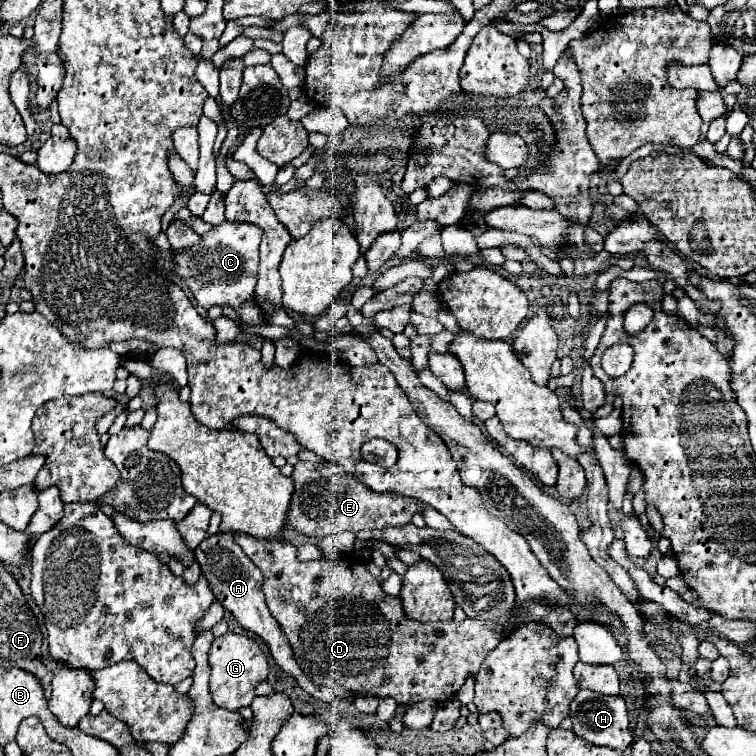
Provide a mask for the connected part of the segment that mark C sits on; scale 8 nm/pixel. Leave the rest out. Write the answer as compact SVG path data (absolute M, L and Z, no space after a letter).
M223 221L213 231L203 235L201 245L193 245L185 255L175 255L175 273L185 279L187 287L191 289L195 301L209 309L211 305L231 305L239 307L247 301L258 280L259 243L263 231L257 225L249 223L229 223Z

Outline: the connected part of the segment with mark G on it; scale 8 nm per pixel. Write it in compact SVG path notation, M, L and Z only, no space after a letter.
M225 633L221 637L217 637L211 645L211 695L215 705L225 707L229 711L237 711L245 705L251 705L253 697L255 697L255 685L259 681L267 679L269 667L267 667L267 659L261 651L261 647L245 637L245 635L237 635L237 633Z

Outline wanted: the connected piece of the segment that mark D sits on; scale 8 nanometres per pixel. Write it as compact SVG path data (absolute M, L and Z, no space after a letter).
M235 533L237 545L245 551L245 555L261 569L263 573L263 593L267 597L267 605L281 631L291 643L297 665L305 675L317 685L333 685L337 681L343 689L353 695L377 695L377 697L393 697L401 705L411 705L421 699L445 701L453 697L467 677L475 675L481 669L481 663L497 647L497 643L507 637L511 631L503 631L499 627L485 627L481 619L465 621L437 621L437 623L421 623L417 619L409 619L405 609L401 607L399 597L389 597L377 577L371 575L367 563L361 559L345 561L299 561L297 547L291 543L263 541L245 533Z

